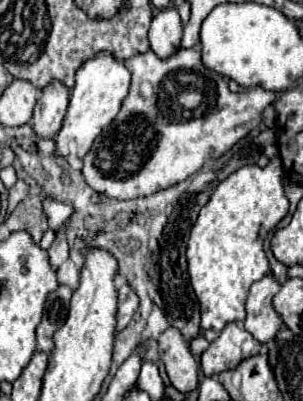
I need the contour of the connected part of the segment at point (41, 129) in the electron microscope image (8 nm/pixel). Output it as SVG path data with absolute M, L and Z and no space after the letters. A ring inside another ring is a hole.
M54 80L50 86L44 86L40 92L40 98L36 102L34 114L32 114L32 128L42 138L54 138L56 132L62 126L66 108L68 108L68 94L70 90Z

